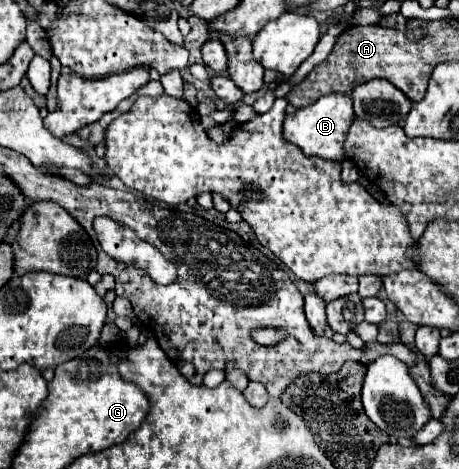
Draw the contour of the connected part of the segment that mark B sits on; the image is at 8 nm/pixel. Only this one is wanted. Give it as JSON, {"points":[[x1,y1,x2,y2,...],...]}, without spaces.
{"points":[[325,94,315,104,307,108,299,108,297,112,285,116,283,134,291,144,299,146,307,156,311,154,311,156,321,156,327,160,343,162,345,160,343,142,347,138,347,130,353,120,355,120,355,114,353,114,349,94]]}

